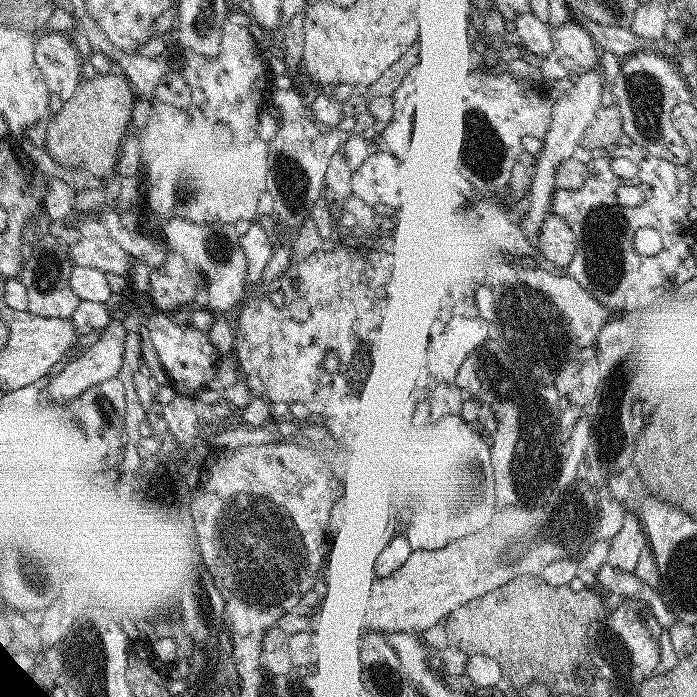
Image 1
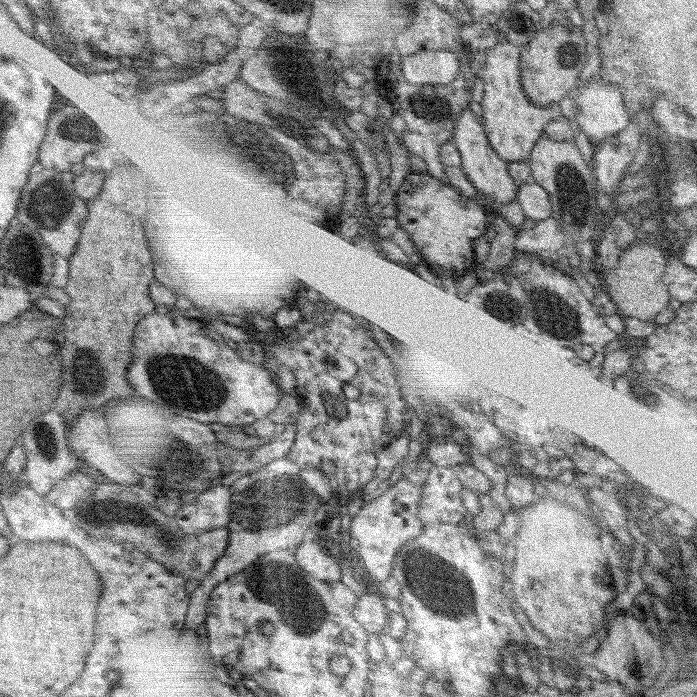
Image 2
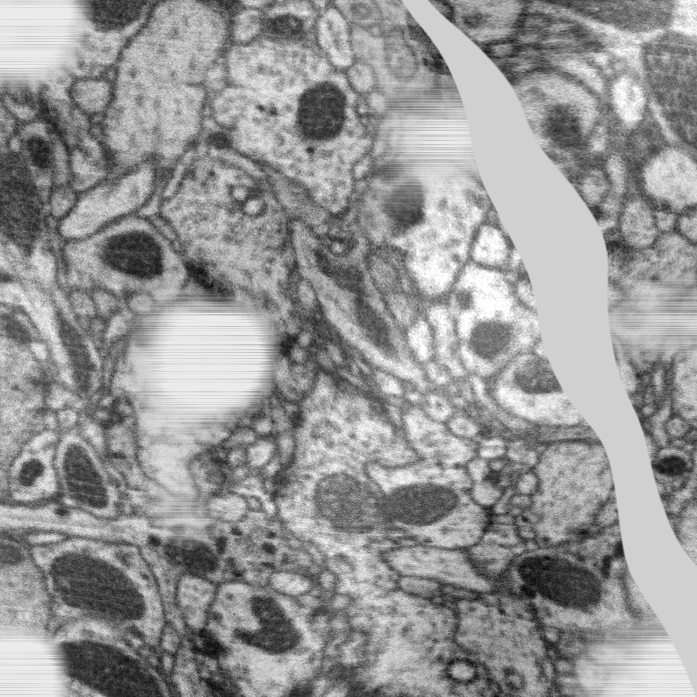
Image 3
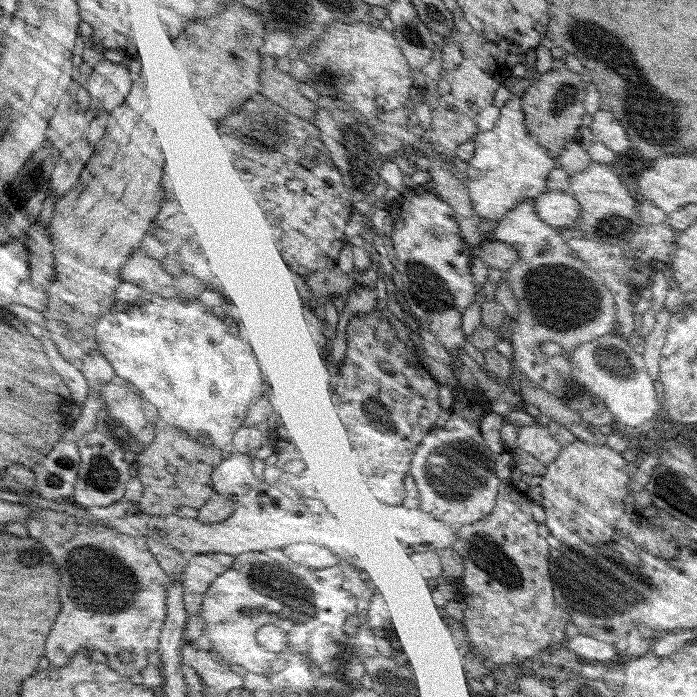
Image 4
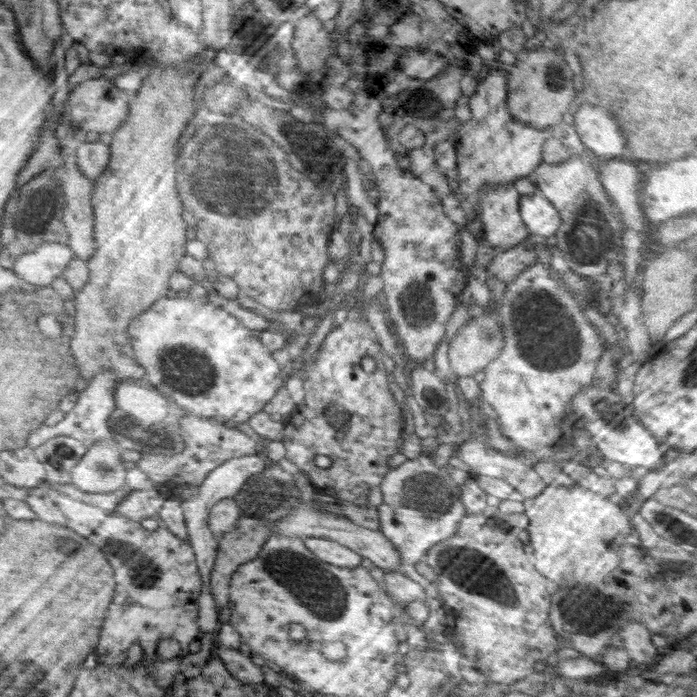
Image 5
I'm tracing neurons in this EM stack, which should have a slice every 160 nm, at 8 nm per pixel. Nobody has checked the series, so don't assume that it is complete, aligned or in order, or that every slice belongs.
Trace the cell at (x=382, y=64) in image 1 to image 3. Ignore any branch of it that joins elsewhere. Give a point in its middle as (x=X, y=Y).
(x=576, y=482)

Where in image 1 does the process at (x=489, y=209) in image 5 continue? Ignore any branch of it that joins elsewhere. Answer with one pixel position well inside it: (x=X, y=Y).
(x=101, y=362)

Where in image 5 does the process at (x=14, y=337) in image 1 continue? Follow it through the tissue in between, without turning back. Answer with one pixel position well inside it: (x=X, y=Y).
(x=496, y=147)

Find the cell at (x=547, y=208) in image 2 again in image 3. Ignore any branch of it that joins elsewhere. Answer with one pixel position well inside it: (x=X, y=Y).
(x=492, y=247)

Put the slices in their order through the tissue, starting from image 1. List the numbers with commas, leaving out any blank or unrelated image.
1, 2, 5, 4, 3

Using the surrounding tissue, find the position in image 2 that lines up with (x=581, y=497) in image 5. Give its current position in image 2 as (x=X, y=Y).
(x=574, y=503)

